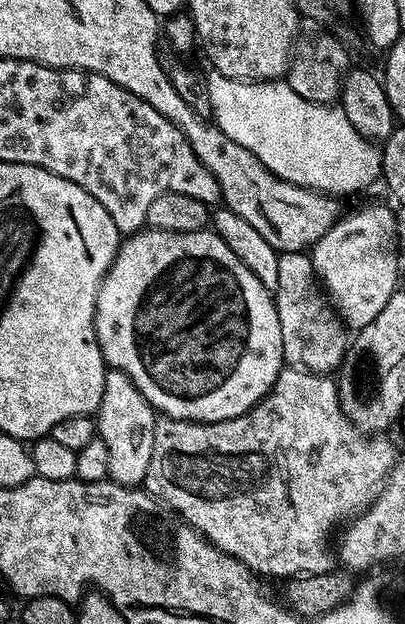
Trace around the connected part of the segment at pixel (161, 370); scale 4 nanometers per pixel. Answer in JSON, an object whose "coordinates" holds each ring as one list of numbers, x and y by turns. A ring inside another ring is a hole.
{"coordinates":[[144,227,130,234,120,244,109,271,103,276,95,308,95,334,108,366,127,373,156,414,178,421,228,421,245,415,258,401,262,401,279,377,279,372,285,368,281,323,272,290,265,288,261,279,257,279,257,275,253,275,253,271,249,271,249,267,245,267,245,263,241,263,241,259,237,259,237,255,233,255,233,251,229,251,229,247,225,247,225,243,213,231,174,233]]}

